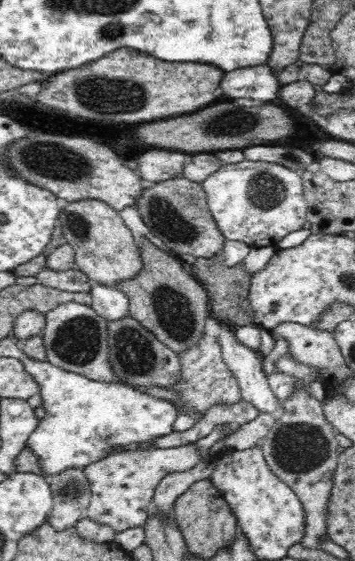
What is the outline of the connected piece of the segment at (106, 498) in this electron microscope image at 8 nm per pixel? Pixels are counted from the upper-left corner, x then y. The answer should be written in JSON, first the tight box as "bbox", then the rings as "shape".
{"bbox":[83,443,199,534],"shape":[[[189,443],[137,453],[117,453],[103,461],[91,463],[83,471],[91,490],[86,517],[99,525],[110,527],[116,534],[143,526],[151,515],[155,489],[173,473],[193,471],[199,461],[194,443]]]}

